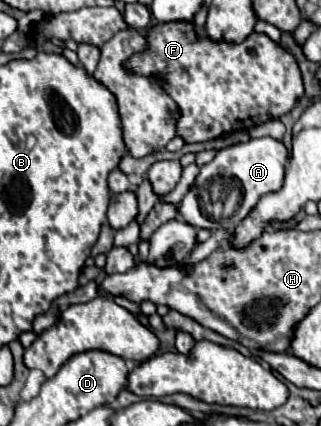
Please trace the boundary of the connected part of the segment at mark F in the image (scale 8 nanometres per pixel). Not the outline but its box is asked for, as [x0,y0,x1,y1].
[124,20,304,144]

